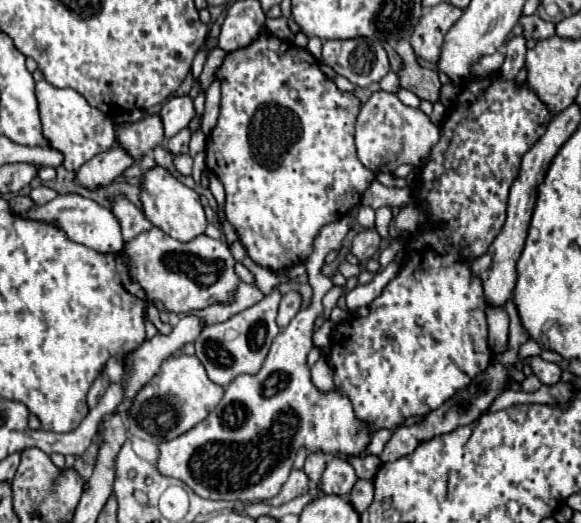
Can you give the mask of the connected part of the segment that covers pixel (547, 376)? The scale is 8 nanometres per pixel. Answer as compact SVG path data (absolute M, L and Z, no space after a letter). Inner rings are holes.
M531 357L531 359L527 359L527 363L531 365L531 369L539 377L539 381L543 381L545 385L555 385L561 381L561 367L557 363L543 361L541 357Z

